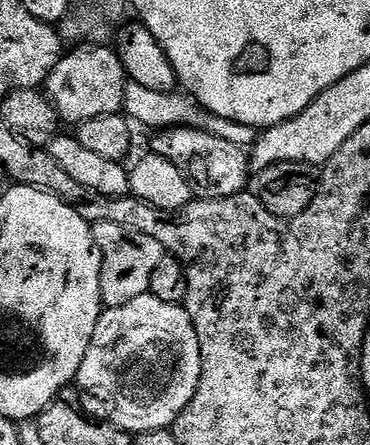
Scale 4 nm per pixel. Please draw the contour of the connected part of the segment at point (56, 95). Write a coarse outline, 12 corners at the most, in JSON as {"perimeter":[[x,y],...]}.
{"perimeter":[[76,46],[48,75],[65,125],[123,113],[115,47]]}

